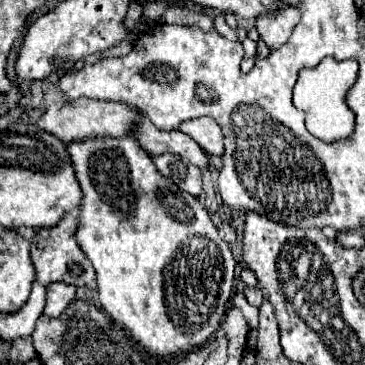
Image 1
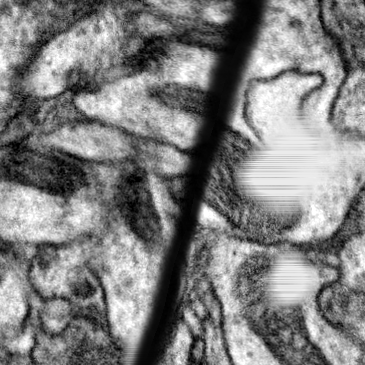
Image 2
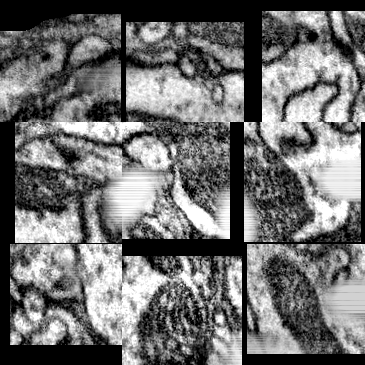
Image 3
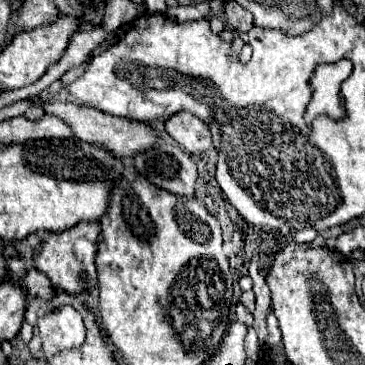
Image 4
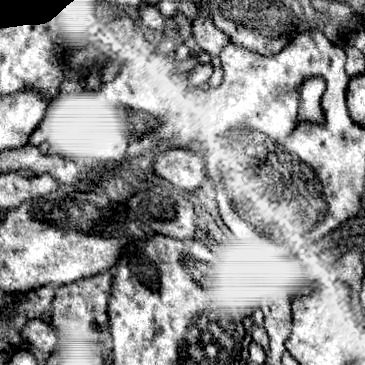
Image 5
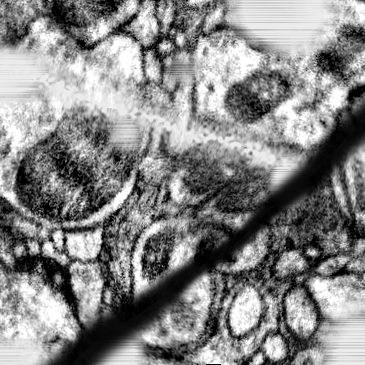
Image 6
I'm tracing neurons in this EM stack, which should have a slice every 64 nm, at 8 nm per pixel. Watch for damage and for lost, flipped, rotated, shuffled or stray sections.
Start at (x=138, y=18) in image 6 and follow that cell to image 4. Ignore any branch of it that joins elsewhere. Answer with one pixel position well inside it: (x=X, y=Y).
(x=241, y=19)

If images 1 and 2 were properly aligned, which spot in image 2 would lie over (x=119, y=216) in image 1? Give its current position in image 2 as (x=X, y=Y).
(x=134, y=237)

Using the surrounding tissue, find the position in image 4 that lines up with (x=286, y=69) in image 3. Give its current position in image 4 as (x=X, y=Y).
(x=305, y=41)

